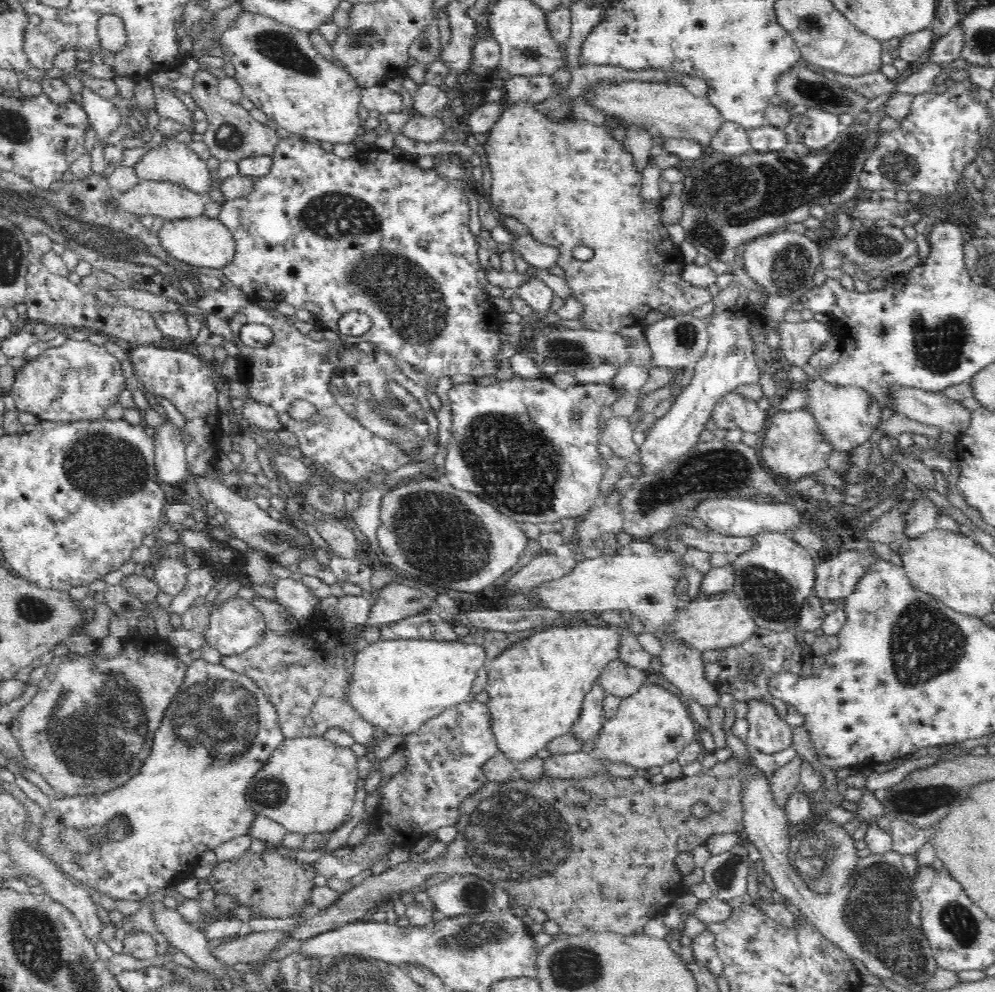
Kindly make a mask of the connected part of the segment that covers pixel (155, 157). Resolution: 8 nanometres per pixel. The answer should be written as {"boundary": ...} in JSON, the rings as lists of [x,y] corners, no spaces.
{"boundary":[[[175,138],[170,142],[154,141],[150,150],[138,159],[135,173],[140,181],[151,180],[182,184],[188,189],[206,196],[210,193],[210,184],[212,184],[210,169],[206,166],[205,161],[198,157],[187,144],[177,142]]]}

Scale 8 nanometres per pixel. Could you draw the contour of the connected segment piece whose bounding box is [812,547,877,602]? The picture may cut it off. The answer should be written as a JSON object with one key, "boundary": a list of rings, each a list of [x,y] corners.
{"boundary":[[[865,547],[851,551],[842,551],[831,560],[815,566],[813,594],[820,600],[838,602],[846,598],[853,590],[857,580],[865,573],[877,556]]]}

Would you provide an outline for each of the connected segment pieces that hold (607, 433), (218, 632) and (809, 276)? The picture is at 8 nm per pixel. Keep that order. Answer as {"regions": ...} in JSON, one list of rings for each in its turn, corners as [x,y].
{"regions":[[[[612,416],[601,431],[600,441],[610,446],[615,458],[635,462],[639,447],[632,439],[632,429],[628,419]]],[[[237,593],[223,603],[212,603],[209,609],[210,628],[200,635],[207,645],[216,648],[223,656],[242,654],[249,648],[256,647],[256,644],[265,638],[265,633],[269,629],[264,613],[251,599],[240,598]]],[[[781,229],[747,243],[743,259],[743,269],[756,282],[762,295],[790,297],[794,301],[815,288],[814,274],[821,265],[821,251],[816,237]]]]}

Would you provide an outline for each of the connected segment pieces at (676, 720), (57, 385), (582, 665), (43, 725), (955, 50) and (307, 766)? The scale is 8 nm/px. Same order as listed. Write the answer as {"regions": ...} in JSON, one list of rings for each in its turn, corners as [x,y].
{"regions":[[[[658,684],[643,685],[634,696],[620,700],[616,715],[604,722],[594,757],[622,762],[637,769],[664,766],[698,739],[699,727],[682,699]]],[[[68,338],[63,346],[48,348],[36,359],[30,359],[17,370],[10,395],[16,403],[19,412],[30,412],[36,415],[40,422],[50,423],[96,423],[106,419],[106,412],[120,404],[120,394],[126,390],[126,378],[120,367],[120,360],[106,351],[105,346],[97,346],[88,340]]],[[[610,623],[608,626],[558,624],[542,630],[544,632],[536,634],[530,632],[530,638],[518,640],[518,644],[514,640],[512,648],[506,648],[506,652],[485,662],[490,682],[487,681],[483,691],[488,694],[486,705],[492,711],[492,730],[496,735],[499,751],[517,762],[536,757],[536,752],[546,748],[546,744],[554,738],[570,733],[570,728],[579,717],[586,694],[592,690],[604,668],[620,659],[622,638],[627,634],[618,624]]],[[[133,634],[121,639],[122,652],[113,658],[101,656],[98,650],[85,656],[72,652],[61,657],[55,655],[47,665],[47,673],[39,682],[36,694],[8,724],[19,741],[28,767],[66,796],[104,795],[124,787],[130,778],[138,777],[144,760],[152,754],[154,736],[164,720],[164,712],[184,684],[188,666],[172,649],[160,650],[154,640],[148,640],[148,648],[138,651],[134,642]]],[[[960,15],[960,19],[947,34],[942,35],[933,44],[929,56],[930,61],[941,66],[942,64],[948,65],[960,57],[964,44],[966,44],[966,31],[964,31],[962,20],[964,20],[964,15]]],[[[325,735],[285,738],[267,766],[254,778],[246,798],[258,815],[282,824],[288,832],[331,832],[350,818],[358,780],[355,747],[335,744]]]]}

